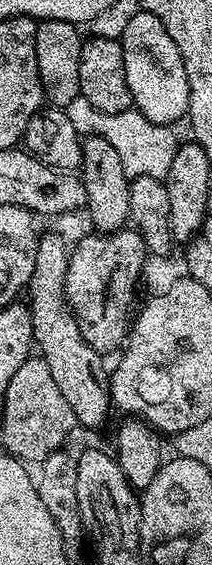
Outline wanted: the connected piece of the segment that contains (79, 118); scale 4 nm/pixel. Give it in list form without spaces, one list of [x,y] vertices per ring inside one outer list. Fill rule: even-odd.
[[[81,94],[65,108],[70,118],[71,125],[81,136],[97,135],[109,141],[119,158],[122,159],[123,171],[130,178],[135,176],[149,176],[164,180],[167,172],[171,169],[172,158],[175,157],[179,146],[179,139],[176,139],[172,126],[148,121],[141,113],[134,108],[129,108],[119,113],[103,113],[95,109]]]

